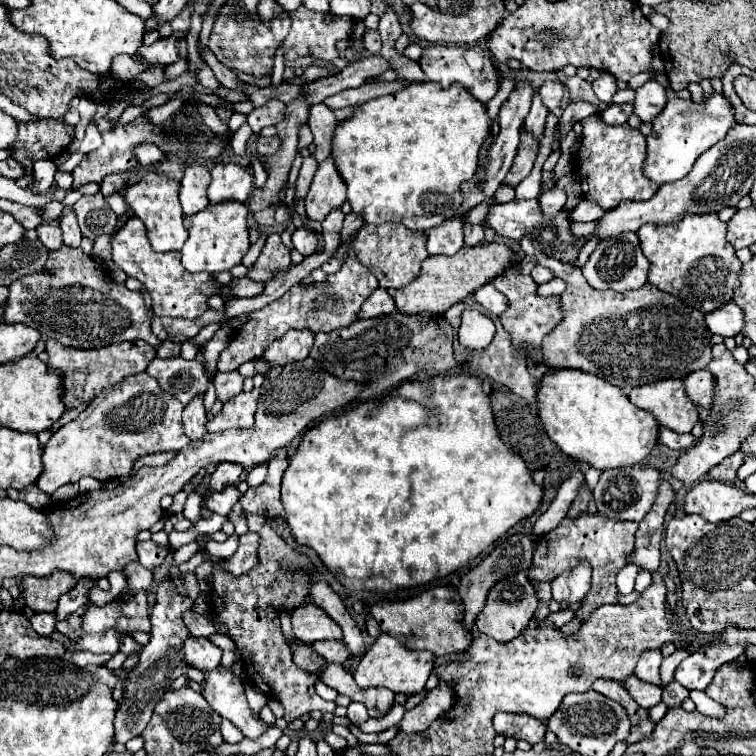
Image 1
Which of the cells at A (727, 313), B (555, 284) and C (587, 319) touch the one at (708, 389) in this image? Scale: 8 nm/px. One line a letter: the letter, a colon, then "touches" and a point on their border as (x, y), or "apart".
A: apart
B: apart
C: touches (695, 371)

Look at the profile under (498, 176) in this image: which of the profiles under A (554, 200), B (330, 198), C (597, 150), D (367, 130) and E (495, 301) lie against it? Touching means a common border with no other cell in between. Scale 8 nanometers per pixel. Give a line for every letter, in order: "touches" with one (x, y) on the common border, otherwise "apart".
A: apart
B: apart
C: apart
D: touches (462, 193)
E: apart

